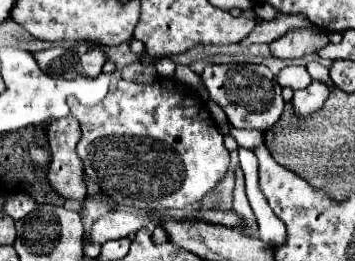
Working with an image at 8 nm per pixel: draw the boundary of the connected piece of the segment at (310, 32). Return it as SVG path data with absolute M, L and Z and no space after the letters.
M297 28L281 36L279 40L269 44L269 50L275 58L299 58L305 54L313 54L321 46L329 42L327 34L317 28Z

